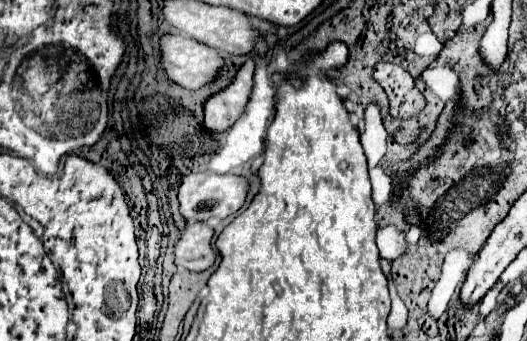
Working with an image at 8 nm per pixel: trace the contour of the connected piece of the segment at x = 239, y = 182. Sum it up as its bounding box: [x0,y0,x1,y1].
[178,172,250,220]

